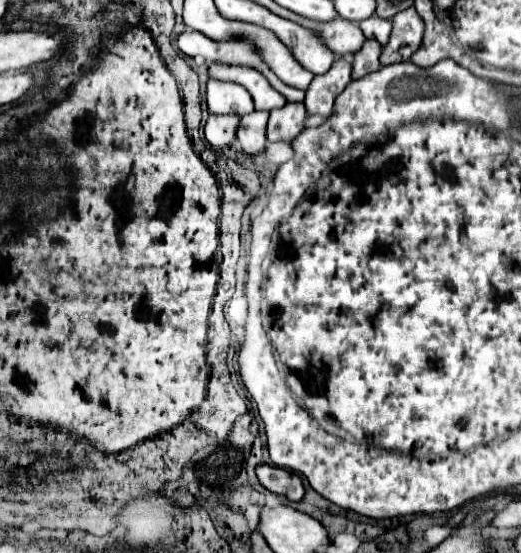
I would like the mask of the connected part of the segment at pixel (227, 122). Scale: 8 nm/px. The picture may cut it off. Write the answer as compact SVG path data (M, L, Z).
M229 114L229 116L209 116L205 124L205 138L213 148L225 148L231 146L239 128L239 116Z

